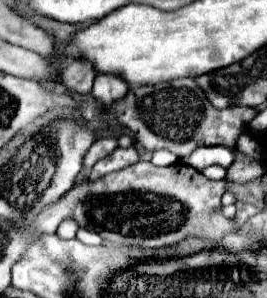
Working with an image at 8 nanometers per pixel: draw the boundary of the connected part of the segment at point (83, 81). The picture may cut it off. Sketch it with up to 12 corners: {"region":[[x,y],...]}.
{"region":[[70,60],[62,82],[80,94],[92,90],[94,66]]}

